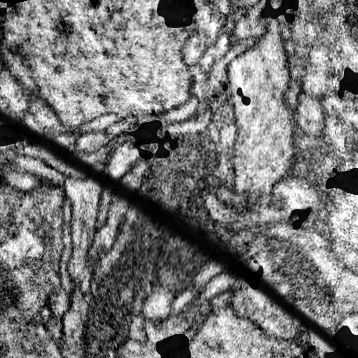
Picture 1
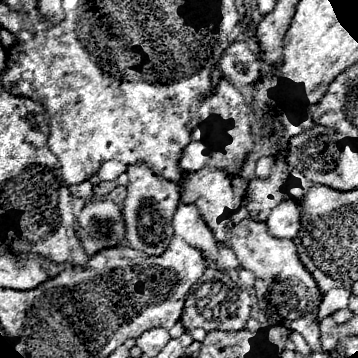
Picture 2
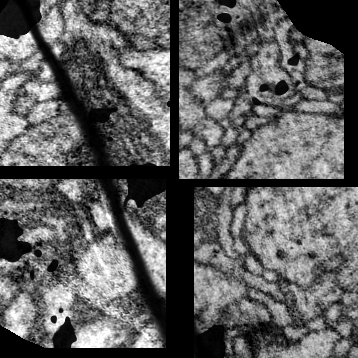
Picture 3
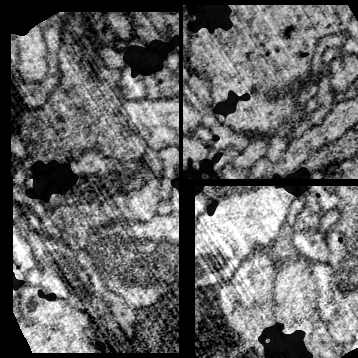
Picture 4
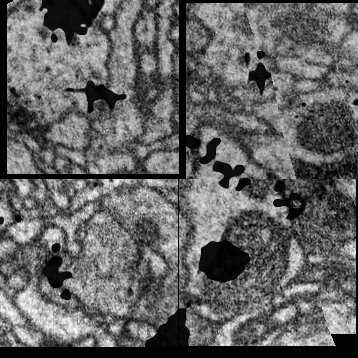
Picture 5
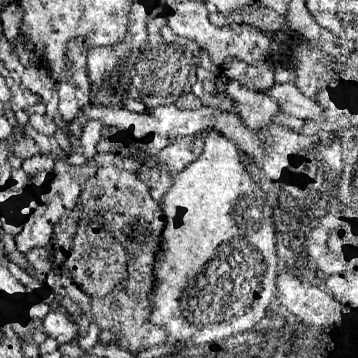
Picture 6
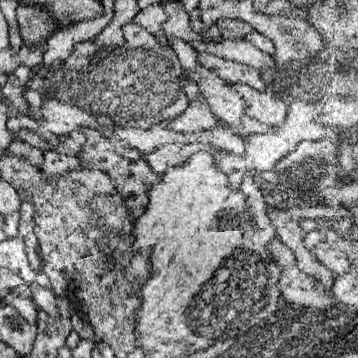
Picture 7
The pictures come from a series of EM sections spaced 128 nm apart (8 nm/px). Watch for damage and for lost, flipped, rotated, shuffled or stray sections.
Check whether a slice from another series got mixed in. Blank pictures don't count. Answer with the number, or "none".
2

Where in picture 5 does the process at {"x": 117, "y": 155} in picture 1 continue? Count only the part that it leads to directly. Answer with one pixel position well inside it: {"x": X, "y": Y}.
{"x": 161, "y": 163}

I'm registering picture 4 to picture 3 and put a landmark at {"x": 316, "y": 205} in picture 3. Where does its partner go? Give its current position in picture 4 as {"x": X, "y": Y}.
{"x": 263, "y": 63}

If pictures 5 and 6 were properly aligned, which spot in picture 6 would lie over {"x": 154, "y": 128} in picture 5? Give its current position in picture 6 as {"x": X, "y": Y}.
{"x": 160, "y": 114}

